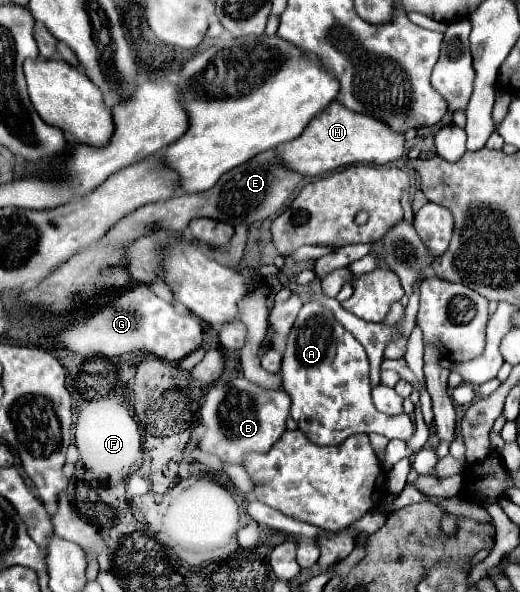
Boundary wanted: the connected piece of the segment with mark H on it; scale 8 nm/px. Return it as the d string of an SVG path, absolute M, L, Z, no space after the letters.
M333 101L307 125L297 139L279 145L277 153L289 169L305 177L321 177L353 163L385 165L401 159L405 153L405 133L395 133L393 129L387 129L383 121L375 121L375 117L367 117L365 113L353 113Z

